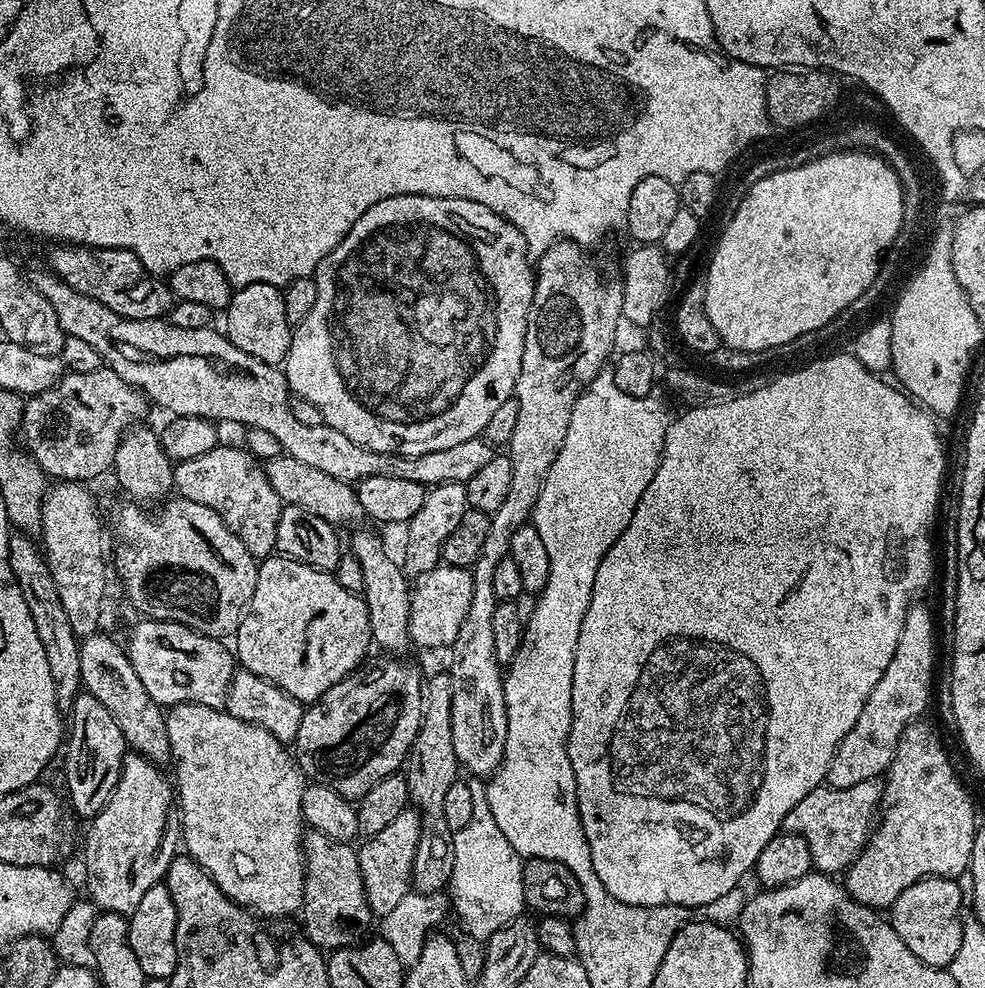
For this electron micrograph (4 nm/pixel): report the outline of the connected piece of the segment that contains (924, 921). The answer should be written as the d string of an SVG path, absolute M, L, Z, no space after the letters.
M927 876L924 880L906 886L902 894L893 902L890 909L892 929L906 942L906 946L922 962L935 968L947 969L962 946L962 911L960 903L966 900L965 893L960 891L959 883L947 876Z

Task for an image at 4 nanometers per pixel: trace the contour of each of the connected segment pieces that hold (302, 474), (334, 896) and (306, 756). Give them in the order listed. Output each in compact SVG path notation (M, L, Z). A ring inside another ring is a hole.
M281 454L278 458L263 461L266 478L270 478L270 486L274 486L274 494L278 494L281 505L302 506L302 510L310 510L310 514L318 514L333 526L340 524L356 524L365 519L362 502L358 502L355 487L347 480L339 480L317 470L299 458Z
M311 830L304 833L304 907L302 909L302 931L311 944L321 950L350 948L361 943L368 923L374 920L362 880L359 851L352 844L334 842L326 834Z
M404 658L380 659L384 660L369 659L359 665L356 671L330 686L322 698L307 705L294 745L294 759L309 781L330 786L330 790L338 790L338 794L353 802L382 778L401 771L424 716L424 686L419 670Z

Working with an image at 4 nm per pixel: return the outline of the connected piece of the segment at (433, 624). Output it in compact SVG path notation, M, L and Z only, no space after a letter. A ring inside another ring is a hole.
M441 562L434 570L421 572L415 577L410 593L410 626L408 629L413 645L417 649L419 647L451 649L452 643L458 638L458 630L462 630L462 618L466 618L466 610L470 610L471 571Z

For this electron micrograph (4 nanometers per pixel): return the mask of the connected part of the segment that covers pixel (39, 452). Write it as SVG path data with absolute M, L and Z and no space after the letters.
M102 367L90 374L68 372L50 390L27 397L19 435L29 456L35 458L49 477L60 482L92 482L95 476L111 469L116 462L120 440L150 409L150 401L139 388L123 380L113 368Z

